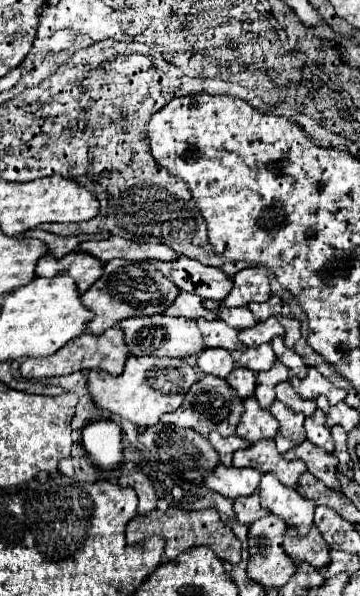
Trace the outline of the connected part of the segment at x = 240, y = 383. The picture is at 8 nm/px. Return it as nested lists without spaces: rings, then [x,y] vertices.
[[[234,368],[228,376],[226,382],[236,390],[236,394],[240,398],[248,398],[254,394],[254,386],[256,386],[256,378],[254,372],[250,372],[248,368]]]

